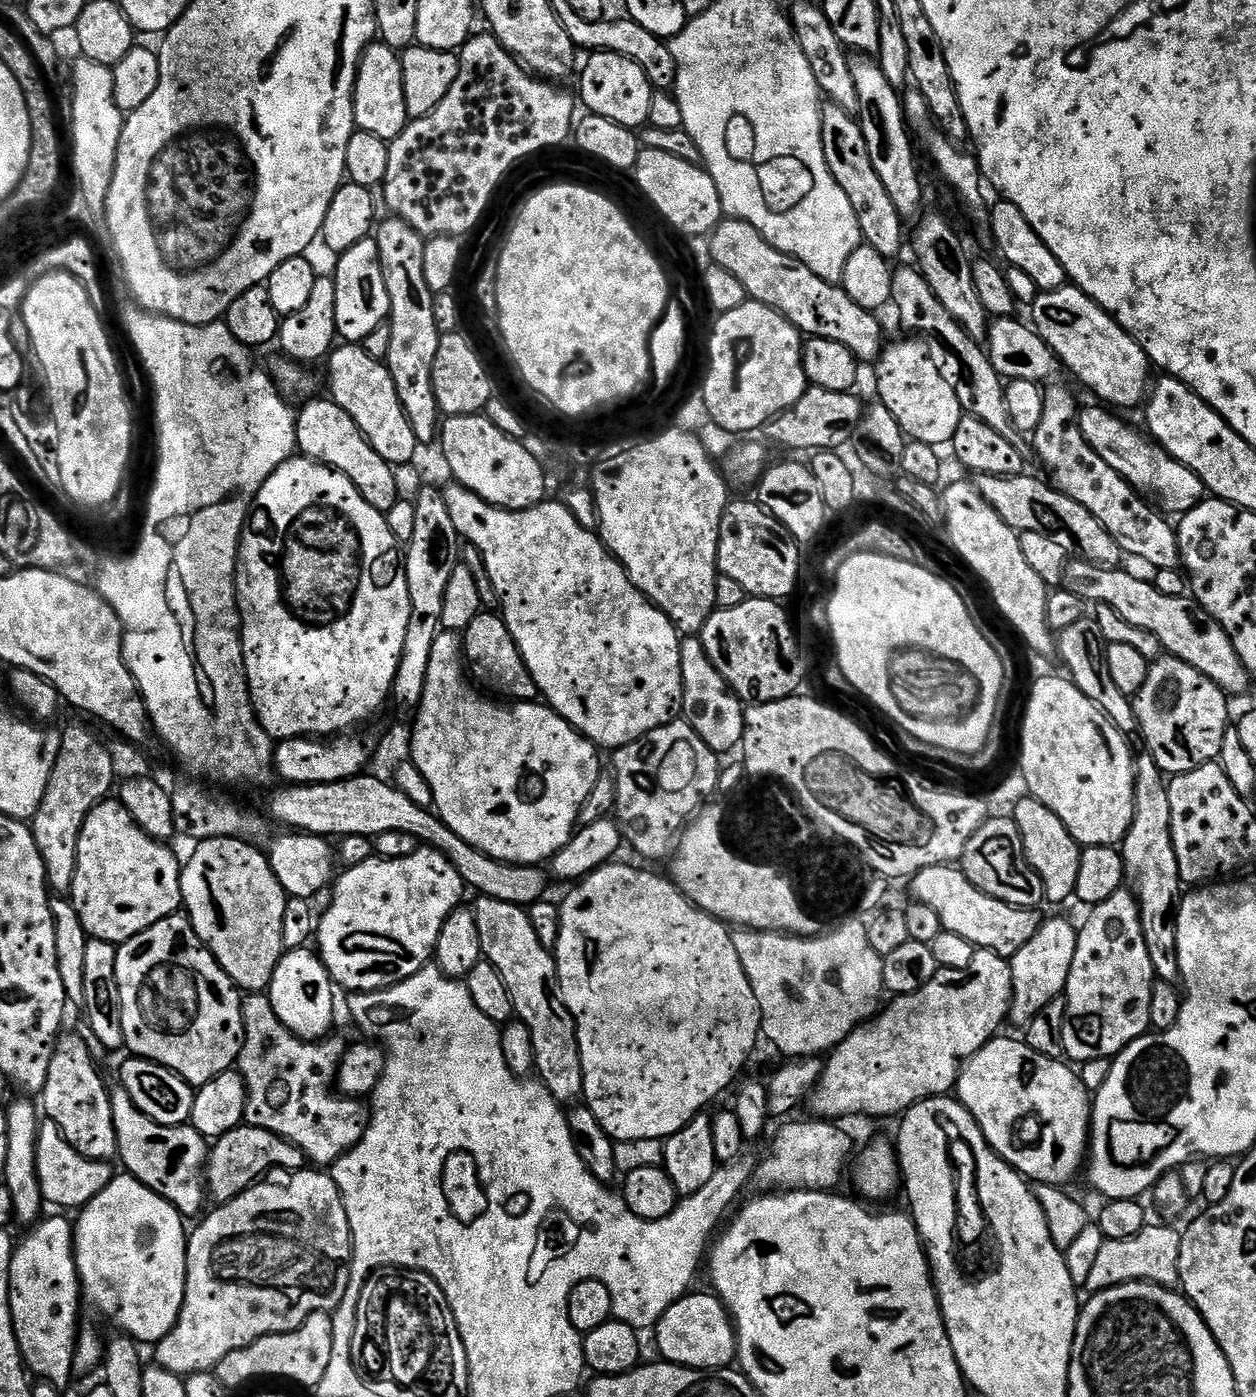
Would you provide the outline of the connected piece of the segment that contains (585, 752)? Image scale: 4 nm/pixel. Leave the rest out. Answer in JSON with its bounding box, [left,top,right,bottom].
[411,650,602,865]

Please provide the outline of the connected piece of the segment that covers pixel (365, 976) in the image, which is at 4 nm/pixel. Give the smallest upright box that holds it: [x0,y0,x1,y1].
[314,846,466,994]

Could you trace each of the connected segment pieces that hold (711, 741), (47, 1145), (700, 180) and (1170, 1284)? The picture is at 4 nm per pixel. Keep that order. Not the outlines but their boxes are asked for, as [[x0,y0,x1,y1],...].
[[680,637,745,756],[36,1122,114,1209],[636,148,722,232],[1084,1224,1181,1295]]

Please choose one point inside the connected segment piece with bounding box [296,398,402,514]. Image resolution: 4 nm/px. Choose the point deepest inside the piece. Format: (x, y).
(324, 432)

